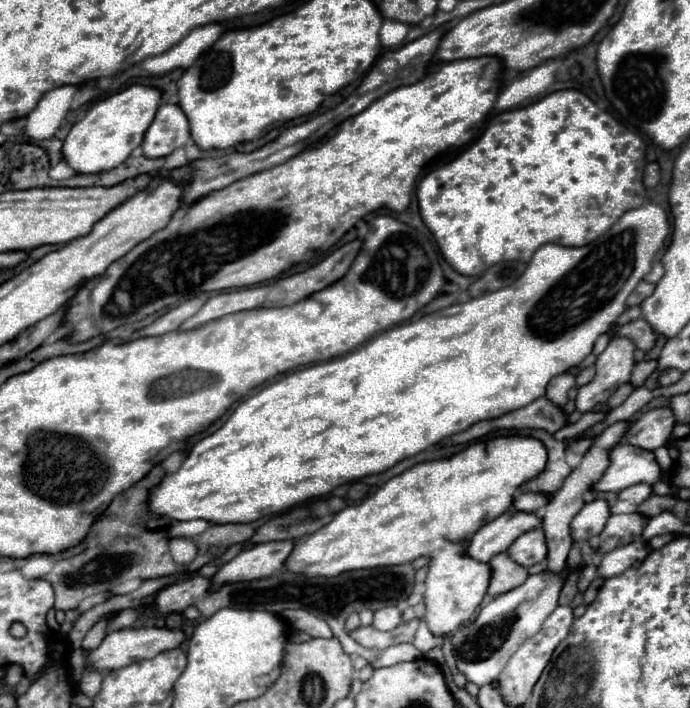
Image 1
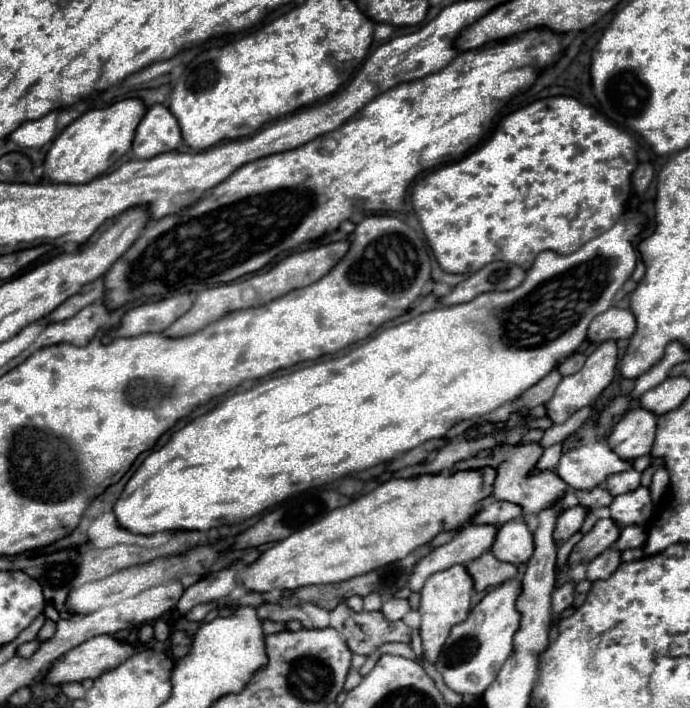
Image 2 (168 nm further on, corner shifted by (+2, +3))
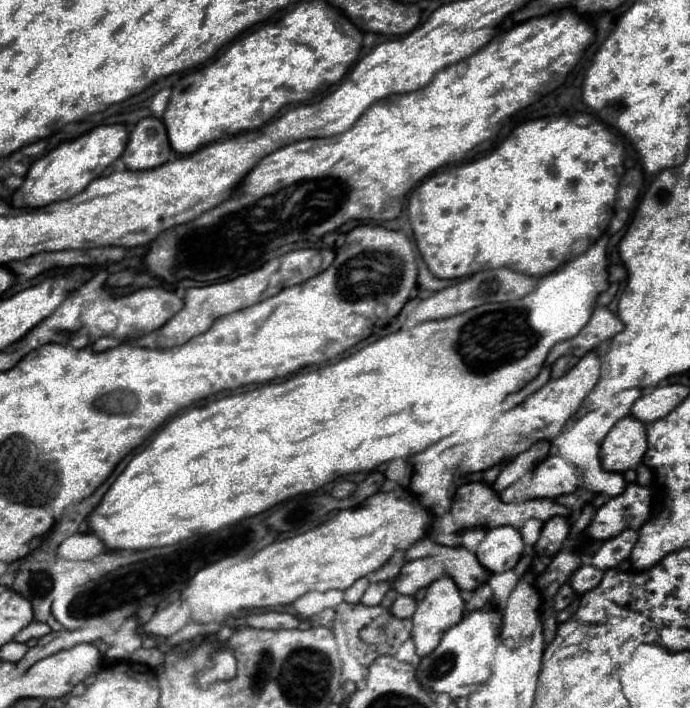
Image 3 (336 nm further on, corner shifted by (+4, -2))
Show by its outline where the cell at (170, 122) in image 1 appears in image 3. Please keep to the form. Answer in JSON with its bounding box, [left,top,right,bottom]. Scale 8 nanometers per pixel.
[122,117,172,169]

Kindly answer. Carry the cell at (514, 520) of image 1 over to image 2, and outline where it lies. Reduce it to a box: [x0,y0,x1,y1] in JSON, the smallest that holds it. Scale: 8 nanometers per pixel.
[408,524,498,592]

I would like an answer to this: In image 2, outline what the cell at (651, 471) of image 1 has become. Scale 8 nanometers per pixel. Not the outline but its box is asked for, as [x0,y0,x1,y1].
[556,442,630,490]

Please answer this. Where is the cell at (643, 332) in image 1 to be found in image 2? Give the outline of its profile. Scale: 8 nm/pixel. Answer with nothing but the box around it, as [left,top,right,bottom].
[588,306,636,342]

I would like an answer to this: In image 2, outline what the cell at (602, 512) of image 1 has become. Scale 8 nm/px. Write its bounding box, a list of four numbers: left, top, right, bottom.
[554,506,586,544]

